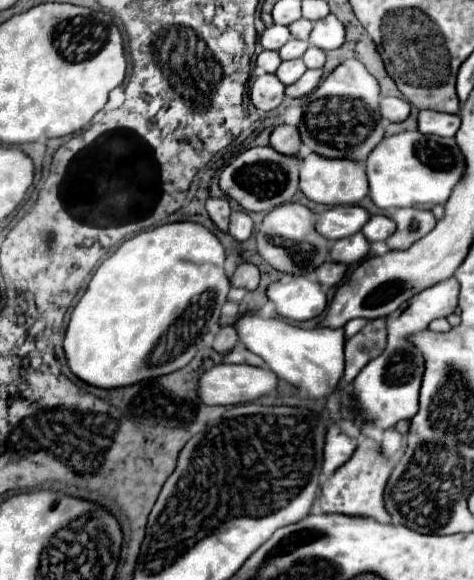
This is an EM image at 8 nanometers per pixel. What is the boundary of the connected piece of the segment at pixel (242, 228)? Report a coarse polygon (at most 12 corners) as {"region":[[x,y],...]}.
{"region":[[235,209],[229,217],[229,233],[237,241],[249,239],[253,221]]}

